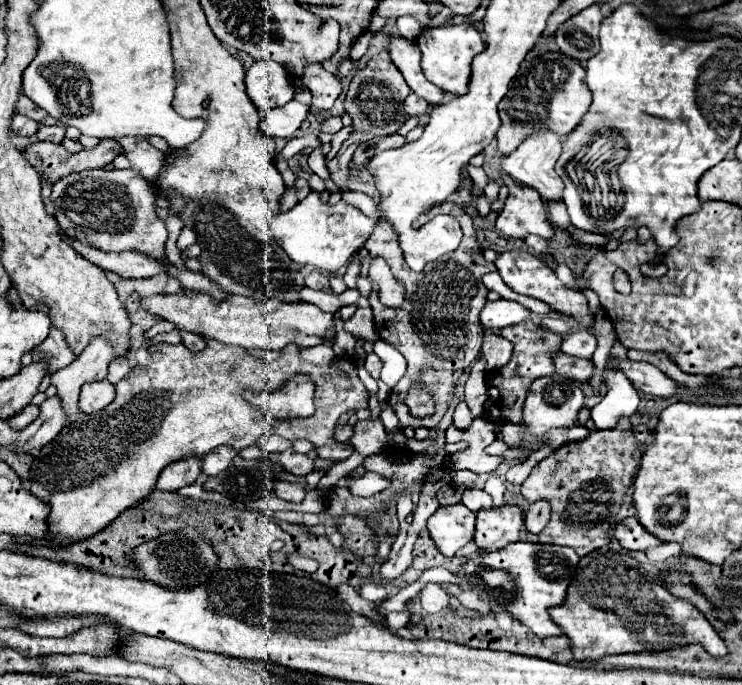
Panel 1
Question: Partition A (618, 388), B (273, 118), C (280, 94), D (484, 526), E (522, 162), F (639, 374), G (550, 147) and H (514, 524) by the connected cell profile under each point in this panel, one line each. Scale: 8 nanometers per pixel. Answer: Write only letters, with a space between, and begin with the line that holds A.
A
B
C
D H
E G
F

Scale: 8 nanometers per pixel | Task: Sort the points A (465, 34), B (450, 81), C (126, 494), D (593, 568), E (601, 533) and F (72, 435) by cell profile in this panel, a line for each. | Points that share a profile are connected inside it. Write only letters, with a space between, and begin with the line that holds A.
A B
C F
D
E

